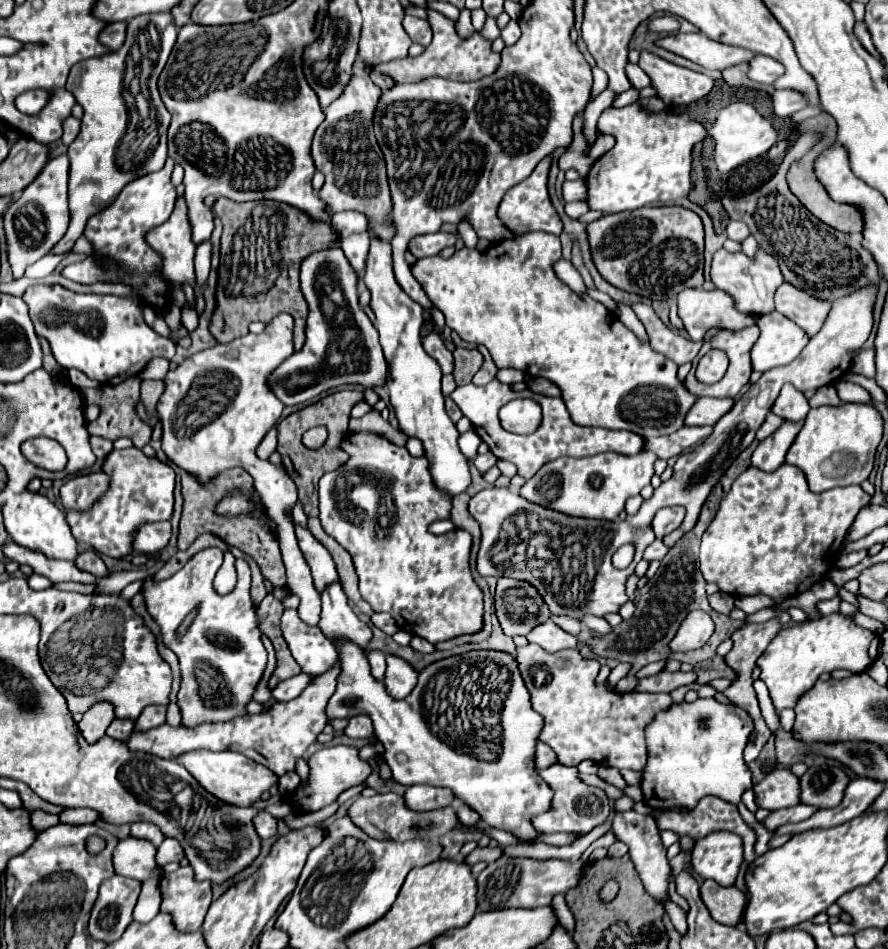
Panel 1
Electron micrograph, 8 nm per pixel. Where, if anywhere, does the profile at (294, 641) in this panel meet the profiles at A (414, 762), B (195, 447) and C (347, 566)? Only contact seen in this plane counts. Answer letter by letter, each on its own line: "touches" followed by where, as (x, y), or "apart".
A: touches (337, 651)
B: touches (303, 620)
C: apart

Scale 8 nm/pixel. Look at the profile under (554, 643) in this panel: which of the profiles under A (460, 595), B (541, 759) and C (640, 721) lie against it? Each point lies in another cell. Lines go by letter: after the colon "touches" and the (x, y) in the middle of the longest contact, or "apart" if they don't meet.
A: apart
B: apart
C: touches (561, 649)

